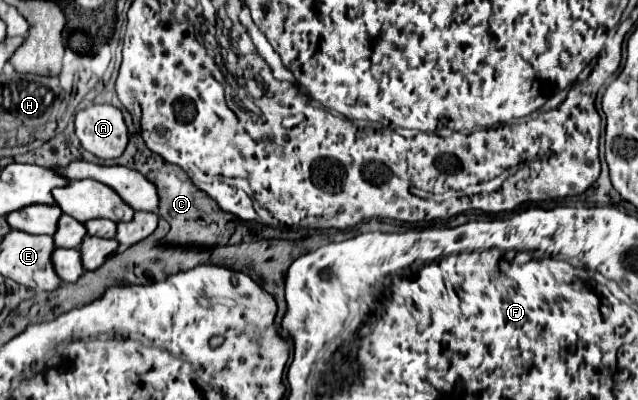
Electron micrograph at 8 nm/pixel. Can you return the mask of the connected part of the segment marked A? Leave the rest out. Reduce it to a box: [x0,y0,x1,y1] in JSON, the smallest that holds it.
[76,105,128,159]

